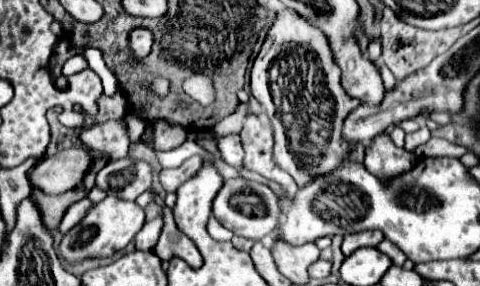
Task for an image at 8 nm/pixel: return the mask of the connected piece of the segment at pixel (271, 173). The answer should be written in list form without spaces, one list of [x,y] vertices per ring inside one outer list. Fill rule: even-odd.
[[[246,115],[244,127],[240,131],[242,137],[242,145],[244,145],[244,159],[242,165],[248,171],[254,171],[258,175],[264,175],[270,181],[280,183],[286,189],[288,197],[294,197],[298,191],[298,185],[294,183],[294,179],[282,171],[274,159],[272,159],[272,129],[264,125],[262,115]]]

